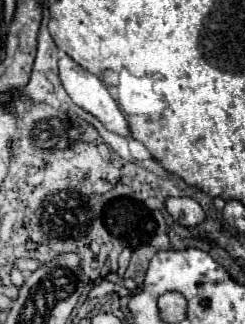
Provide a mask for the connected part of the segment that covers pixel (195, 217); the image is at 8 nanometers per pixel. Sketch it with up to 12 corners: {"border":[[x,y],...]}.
{"border":[[167,198],[165,206],[181,226],[205,222],[193,198]]}

